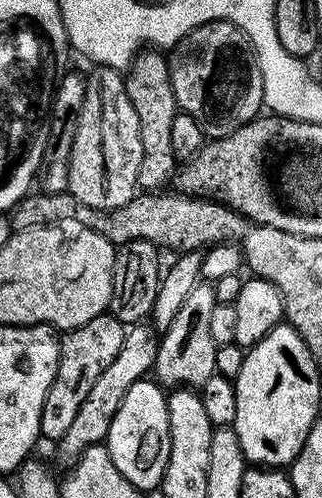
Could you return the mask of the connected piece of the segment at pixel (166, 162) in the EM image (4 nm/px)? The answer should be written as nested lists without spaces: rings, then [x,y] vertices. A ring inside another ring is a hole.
[[[143,51],[135,57],[124,73],[128,99],[136,107],[136,119],[140,119],[140,147],[142,162],[138,187],[142,191],[158,191],[163,188],[162,180],[169,178],[176,169],[176,158],[172,151],[172,119],[180,112],[172,83],[170,82],[170,63],[162,51]]]

